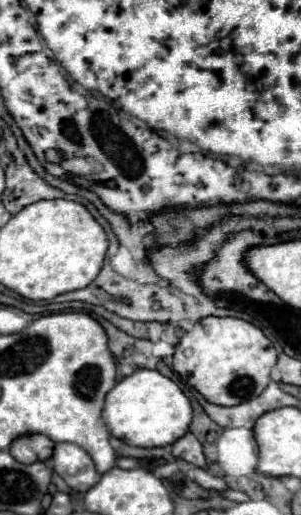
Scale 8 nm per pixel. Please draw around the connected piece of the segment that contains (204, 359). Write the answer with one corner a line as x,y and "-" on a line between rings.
205,317
187,331
175,347
173,353
173,370
189,385
193,385
209,403
215,405
239,405
263,393
267,383
271,381
269,373
277,363
277,351
273,343
263,335
259,327
249,321
235,317

